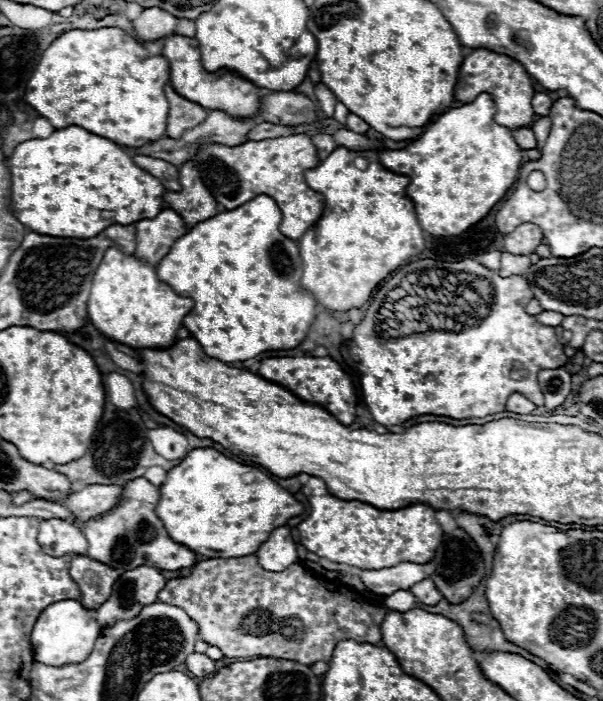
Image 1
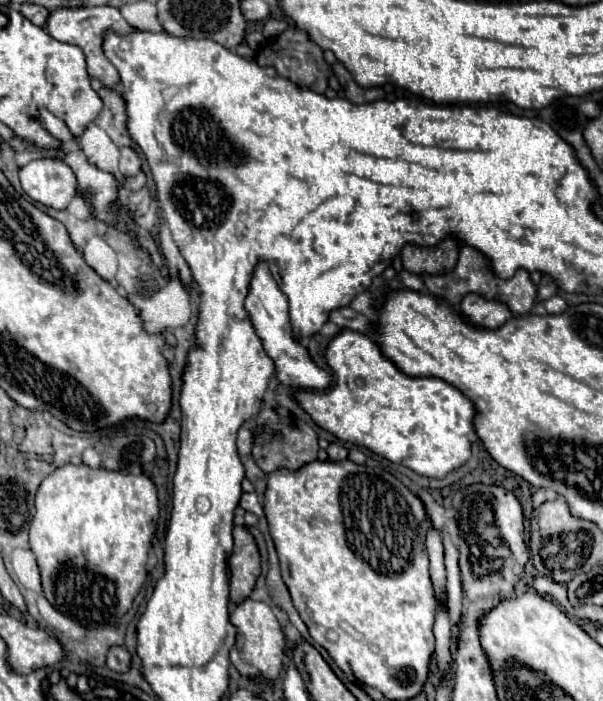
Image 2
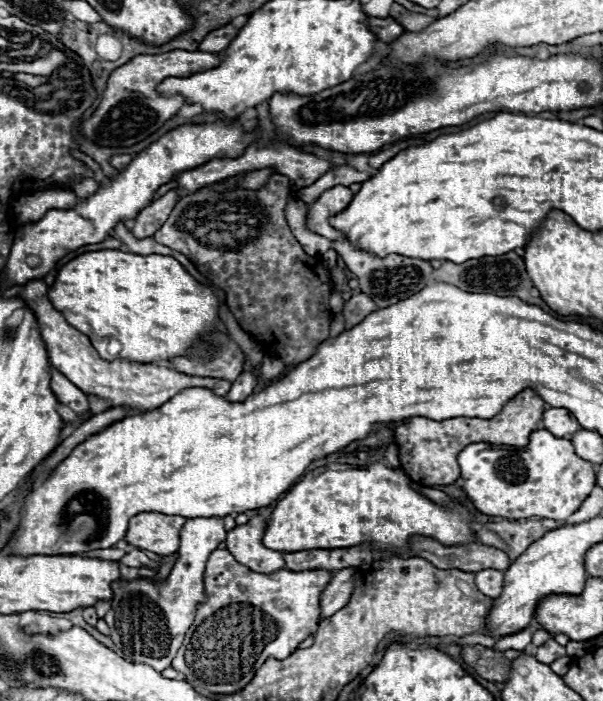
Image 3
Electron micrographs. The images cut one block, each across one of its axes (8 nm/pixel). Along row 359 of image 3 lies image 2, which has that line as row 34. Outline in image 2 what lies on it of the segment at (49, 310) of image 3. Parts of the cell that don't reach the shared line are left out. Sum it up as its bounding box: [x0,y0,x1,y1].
[46,6,134,88]

